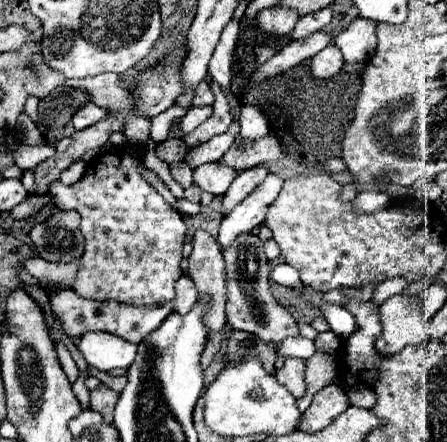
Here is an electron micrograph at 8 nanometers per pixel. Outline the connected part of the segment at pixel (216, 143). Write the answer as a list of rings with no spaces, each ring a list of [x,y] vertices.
[[[234,119],[226,133],[216,135],[208,143],[204,143],[204,145],[200,145],[200,147],[196,147],[194,150],[192,149],[188,152],[185,161],[192,169],[205,163],[210,163],[210,161],[218,161],[228,151],[228,147],[234,143],[238,133],[240,133],[240,121]]]

